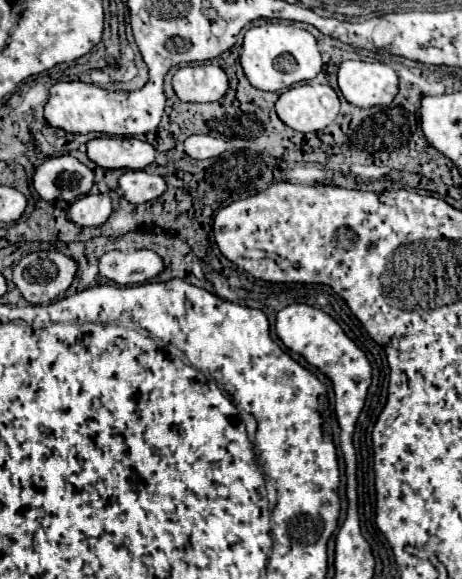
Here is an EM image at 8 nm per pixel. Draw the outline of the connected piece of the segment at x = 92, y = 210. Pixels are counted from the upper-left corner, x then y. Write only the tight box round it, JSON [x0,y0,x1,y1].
[68,194,112,226]

